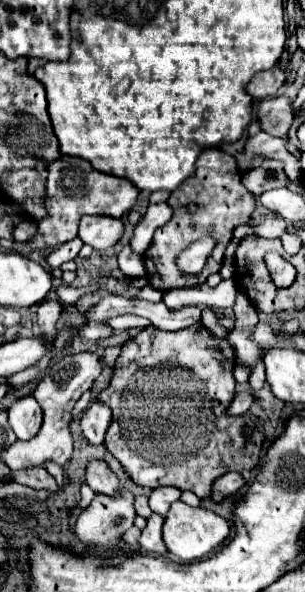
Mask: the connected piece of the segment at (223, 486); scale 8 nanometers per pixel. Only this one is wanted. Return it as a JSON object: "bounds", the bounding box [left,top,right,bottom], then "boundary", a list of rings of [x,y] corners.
{"bounds":[210,473,246,503],"boundary":[[[226,473],[226,475],[218,477],[218,481],[214,481],[214,489],[212,489],[210,499],[214,503],[220,503],[224,497],[236,493],[244,483],[246,481],[244,481],[244,477],[240,473]]]}

